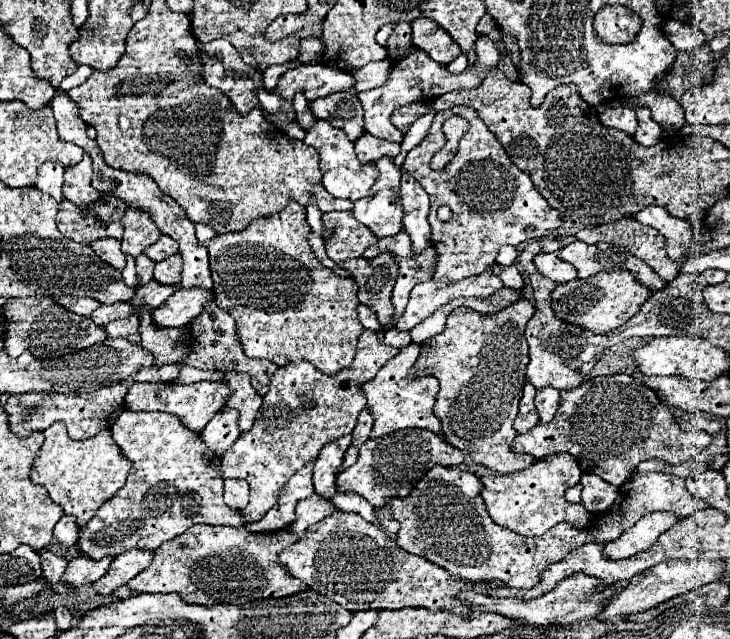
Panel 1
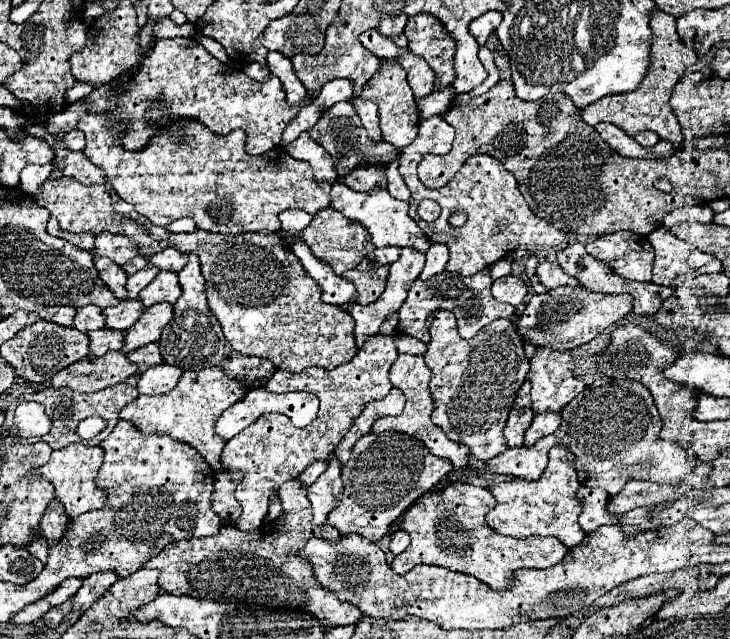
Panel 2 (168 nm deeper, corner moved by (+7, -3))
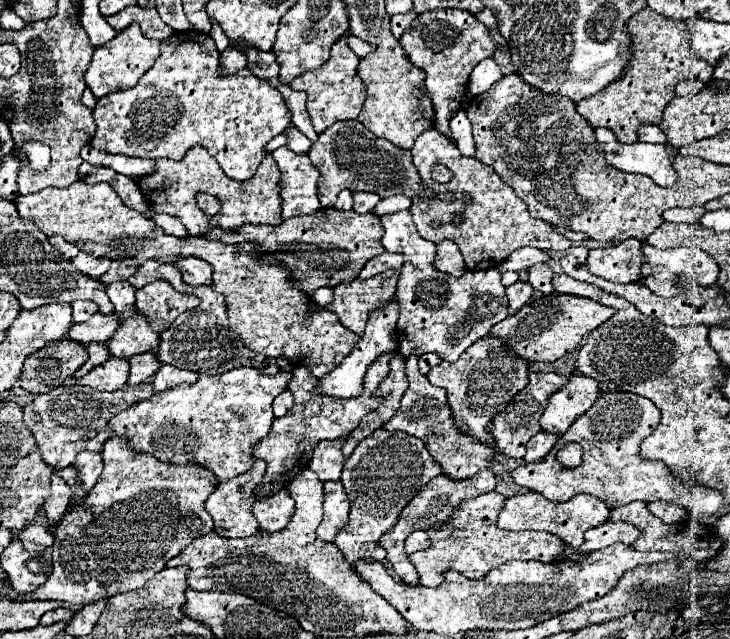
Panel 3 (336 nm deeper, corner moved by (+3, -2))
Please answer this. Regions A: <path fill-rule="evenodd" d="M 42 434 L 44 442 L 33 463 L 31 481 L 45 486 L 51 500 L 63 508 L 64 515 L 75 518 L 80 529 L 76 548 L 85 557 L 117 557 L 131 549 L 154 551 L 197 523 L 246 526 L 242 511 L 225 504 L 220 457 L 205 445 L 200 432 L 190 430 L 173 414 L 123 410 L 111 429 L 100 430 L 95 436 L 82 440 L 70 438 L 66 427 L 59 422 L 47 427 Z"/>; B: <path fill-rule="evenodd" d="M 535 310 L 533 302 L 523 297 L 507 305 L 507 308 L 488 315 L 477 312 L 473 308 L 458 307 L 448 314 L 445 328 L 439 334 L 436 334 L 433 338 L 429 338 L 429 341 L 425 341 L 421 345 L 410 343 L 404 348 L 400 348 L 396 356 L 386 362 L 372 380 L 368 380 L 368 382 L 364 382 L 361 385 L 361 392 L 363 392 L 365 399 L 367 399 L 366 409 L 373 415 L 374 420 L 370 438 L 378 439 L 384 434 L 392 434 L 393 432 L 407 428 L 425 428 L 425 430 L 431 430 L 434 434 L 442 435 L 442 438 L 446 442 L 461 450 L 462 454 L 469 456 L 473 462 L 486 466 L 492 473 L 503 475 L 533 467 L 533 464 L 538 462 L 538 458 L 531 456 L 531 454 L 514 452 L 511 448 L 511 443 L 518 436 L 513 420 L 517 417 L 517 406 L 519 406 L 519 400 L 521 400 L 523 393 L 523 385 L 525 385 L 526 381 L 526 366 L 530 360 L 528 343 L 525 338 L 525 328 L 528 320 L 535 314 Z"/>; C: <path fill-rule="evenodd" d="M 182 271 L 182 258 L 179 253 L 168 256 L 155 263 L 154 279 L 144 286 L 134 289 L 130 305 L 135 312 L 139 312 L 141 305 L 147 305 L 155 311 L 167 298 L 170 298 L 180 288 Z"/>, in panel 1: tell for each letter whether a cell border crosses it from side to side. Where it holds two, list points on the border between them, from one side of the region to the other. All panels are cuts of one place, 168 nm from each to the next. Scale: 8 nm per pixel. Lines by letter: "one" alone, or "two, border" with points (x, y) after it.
A: two, border (110, 429), (112, 439), (131, 464), (123, 485), (96, 510), (80, 529)
B: two, border (420, 345), (408, 377), (431, 374), (438, 382), (432, 409), (440, 422), (442, 434)
C: two, border (154, 279), (162, 284), (179, 284)

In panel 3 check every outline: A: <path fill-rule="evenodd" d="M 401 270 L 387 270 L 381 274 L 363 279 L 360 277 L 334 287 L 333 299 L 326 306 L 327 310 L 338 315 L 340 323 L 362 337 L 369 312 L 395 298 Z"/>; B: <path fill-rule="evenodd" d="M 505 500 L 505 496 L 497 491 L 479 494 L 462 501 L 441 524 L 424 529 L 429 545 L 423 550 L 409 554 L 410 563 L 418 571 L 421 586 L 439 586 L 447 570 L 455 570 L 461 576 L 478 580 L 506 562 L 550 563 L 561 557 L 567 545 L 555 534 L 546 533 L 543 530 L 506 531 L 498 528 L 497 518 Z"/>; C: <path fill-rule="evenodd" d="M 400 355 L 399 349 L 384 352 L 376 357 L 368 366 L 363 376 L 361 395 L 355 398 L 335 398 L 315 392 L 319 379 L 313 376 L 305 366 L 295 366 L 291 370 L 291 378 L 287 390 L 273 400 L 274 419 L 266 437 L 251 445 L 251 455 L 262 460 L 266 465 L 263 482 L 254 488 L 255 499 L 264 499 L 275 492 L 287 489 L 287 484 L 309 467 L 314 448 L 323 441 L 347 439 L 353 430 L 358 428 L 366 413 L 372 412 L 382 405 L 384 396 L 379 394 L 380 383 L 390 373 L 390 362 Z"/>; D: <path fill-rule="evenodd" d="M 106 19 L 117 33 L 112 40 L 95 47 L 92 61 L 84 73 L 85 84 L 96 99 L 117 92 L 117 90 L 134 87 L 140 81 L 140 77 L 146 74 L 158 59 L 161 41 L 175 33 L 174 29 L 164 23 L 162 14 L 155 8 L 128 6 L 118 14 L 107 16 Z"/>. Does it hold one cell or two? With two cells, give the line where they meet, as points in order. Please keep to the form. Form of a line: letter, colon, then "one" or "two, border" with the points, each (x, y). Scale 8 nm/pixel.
A: one
B: one
C: two, border (287, 389), (292, 392), (293, 406), (283, 416), (274, 417)
D: two, border (117, 31), (135, 22), (147, 37), (160, 41)

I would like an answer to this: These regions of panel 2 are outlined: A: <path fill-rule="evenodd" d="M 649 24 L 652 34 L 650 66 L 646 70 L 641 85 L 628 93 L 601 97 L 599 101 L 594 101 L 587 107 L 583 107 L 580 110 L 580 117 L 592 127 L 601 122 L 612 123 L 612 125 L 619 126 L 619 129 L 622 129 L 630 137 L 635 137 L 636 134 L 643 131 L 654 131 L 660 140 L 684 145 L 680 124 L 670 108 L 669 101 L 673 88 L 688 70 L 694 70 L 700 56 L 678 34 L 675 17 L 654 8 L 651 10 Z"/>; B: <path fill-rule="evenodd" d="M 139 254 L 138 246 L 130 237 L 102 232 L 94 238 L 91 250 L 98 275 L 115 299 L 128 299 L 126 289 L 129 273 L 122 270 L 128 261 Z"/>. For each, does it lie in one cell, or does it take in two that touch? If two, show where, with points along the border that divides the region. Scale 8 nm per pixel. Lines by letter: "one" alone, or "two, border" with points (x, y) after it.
A: one
B: two, border (93, 256), (108, 257), (121, 266)

